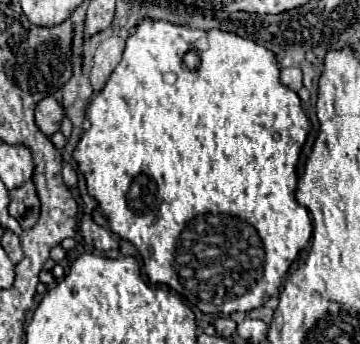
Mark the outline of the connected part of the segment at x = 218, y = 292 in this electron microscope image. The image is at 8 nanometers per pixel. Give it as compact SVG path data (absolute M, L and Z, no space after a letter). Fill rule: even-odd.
M144 20L136 28L136 32L126 40L122 62L114 68L106 86L92 100L86 112L90 120L90 130L84 132L84 136L80 138L74 150L74 160L78 162L78 170L86 178L88 194L104 210L108 228L112 230L112 234L136 246L136 250L142 256L148 280L152 284L166 284L178 294L186 294L182 298L186 298L200 312L206 312L206 314L234 314L234 312L250 312L254 308L260 308L266 298L278 294L284 274L288 272L290 264L296 260L298 252L308 244L312 236L310 214L296 200L296 184L298 184L296 164L298 164L304 140L308 136L308 130L310 130L310 120L306 118L300 106L298 94L282 86L278 76L280 76L280 68L278 68L276 56L264 46L252 40L240 38L238 34L230 34L222 30L196 30L188 26L174 26L164 20L156 20L156 22ZM188 50L194 50L200 56L200 66L196 70L188 70L184 66L182 58ZM130 188L138 188L138 196L146 196L146 202L138 202L136 206L130 206L130 200L126 198L130 194ZM200 288L208 290L206 292L208 296L200 296Z

